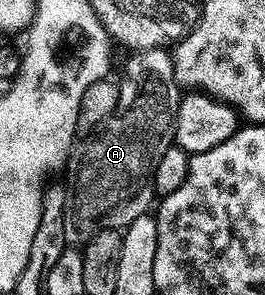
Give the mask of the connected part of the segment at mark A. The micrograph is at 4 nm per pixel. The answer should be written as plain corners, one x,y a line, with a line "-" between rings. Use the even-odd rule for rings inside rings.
166,48
141,49
130,54
123,69
123,81
118,82
117,107
90,133
74,146
65,165
65,239
68,246
84,247
107,229
125,230
133,219
148,212
156,204
155,176
161,155
175,144
175,120
179,110
181,86
175,77
175,58

